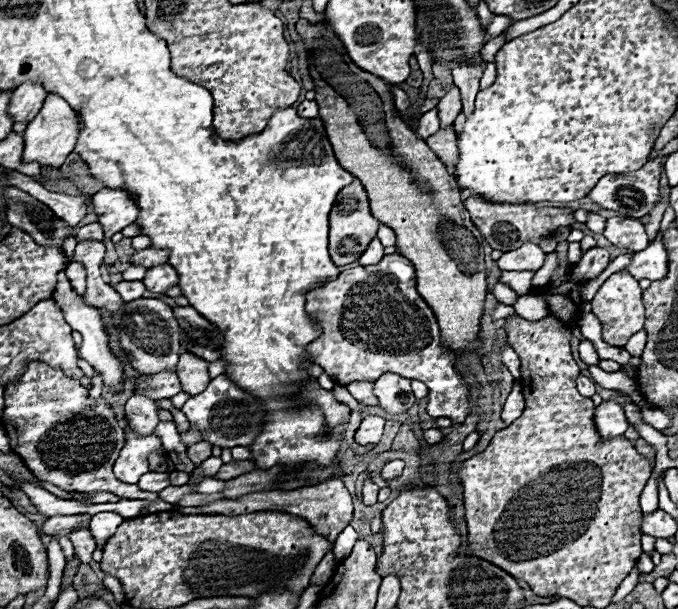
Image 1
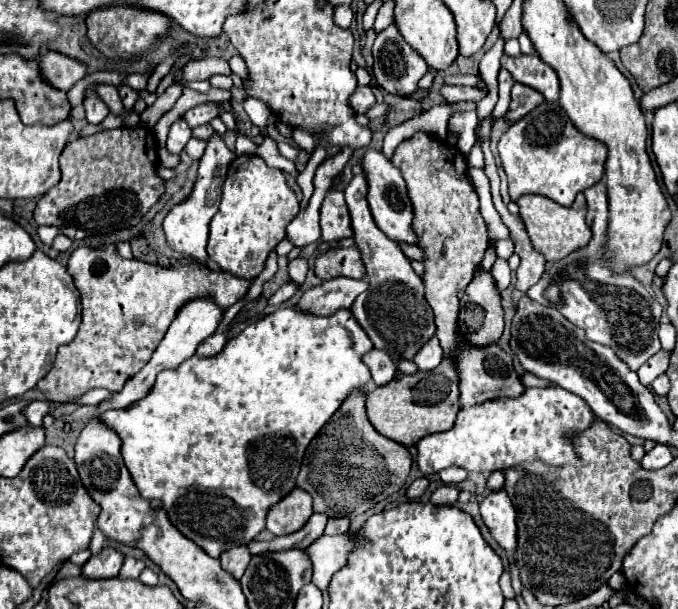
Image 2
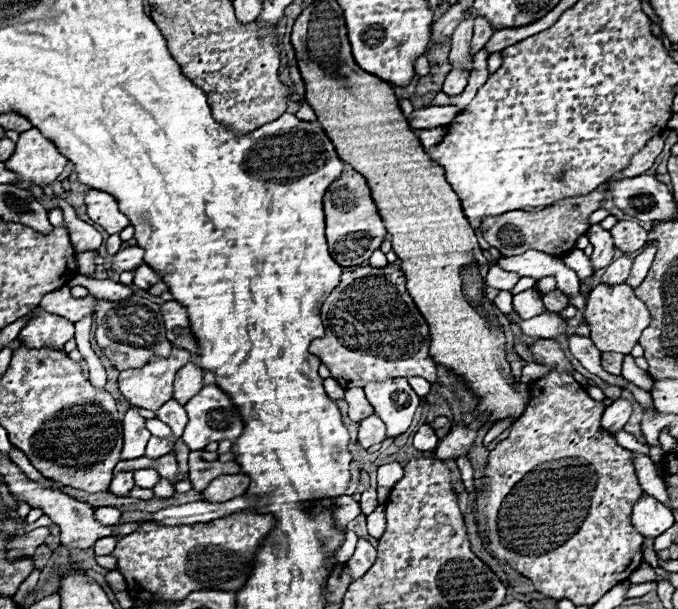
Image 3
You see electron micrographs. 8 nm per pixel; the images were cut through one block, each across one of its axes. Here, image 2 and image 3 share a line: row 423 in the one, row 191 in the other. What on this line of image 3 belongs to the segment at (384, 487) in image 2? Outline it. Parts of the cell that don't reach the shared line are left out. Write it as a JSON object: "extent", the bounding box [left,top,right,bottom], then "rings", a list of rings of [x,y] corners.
{"extent":[324,164,386,266],"rings":[[[344,164],[344,172],[340,180],[328,188],[324,196],[324,212],[326,212],[326,240],[332,258],[340,266],[358,266],[368,260],[368,256],[380,248],[382,240],[386,238],[384,222],[380,220],[380,214],[376,210],[376,204],[372,200],[370,188],[366,184],[366,178]]]}

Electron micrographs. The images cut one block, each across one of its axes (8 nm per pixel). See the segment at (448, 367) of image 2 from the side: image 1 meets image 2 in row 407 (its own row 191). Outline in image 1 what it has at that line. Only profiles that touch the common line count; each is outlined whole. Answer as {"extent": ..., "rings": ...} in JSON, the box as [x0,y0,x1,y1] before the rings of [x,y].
{"extent":[296,18,486,352],"rings":[[[300,18],[296,22],[296,30],[304,36],[306,48],[314,58],[310,60],[310,74],[316,84],[314,100],[320,106],[320,118],[324,120],[324,128],[334,146],[334,154],[340,166],[364,184],[372,204],[372,214],[396,232],[396,248],[414,264],[418,272],[416,290],[436,312],[440,330],[446,330],[446,346],[454,352],[476,348],[486,296],[486,268],[482,254],[482,234],[480,230],[476,232],[476,226],[470,222],[468,210],[464,208],[460,198],[456,178],[446,170],[446,166],[426,146],[426,142],[414,130],[410,130],[410,126],[404,124],[400,112],[394,108],[390,86],[384,80],[356,68],[356,64],[352,64],[352,60],[348,58],[342,42],[324,22],[320,22],[318,26],[310,26],[308,20]]]}

